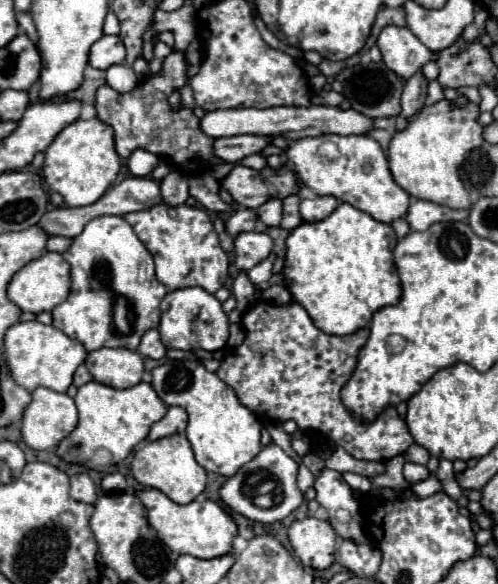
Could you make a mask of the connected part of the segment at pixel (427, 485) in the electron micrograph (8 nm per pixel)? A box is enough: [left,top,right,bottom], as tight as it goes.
[413,474,441,496]

